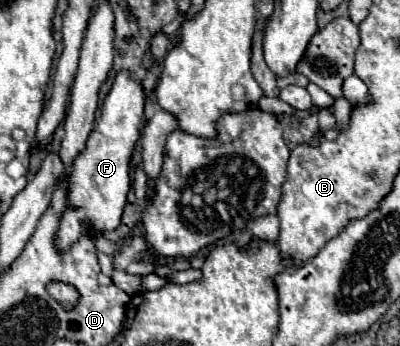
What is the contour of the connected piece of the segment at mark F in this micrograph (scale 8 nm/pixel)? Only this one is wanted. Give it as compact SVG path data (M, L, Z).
M118 72L112 90L104 100L96 130L90 134L86 150L74 160L68 176L68 202L74 210L68 210L60 222L56 234L56 246L60 250L68 250L70 244L80 238L82 224L88 224L90 234L114 230L120 224L126 194L130 190L130 158L140 138L140 126L144 122L144 104L146 94L142 82L130 76L130 72Z

